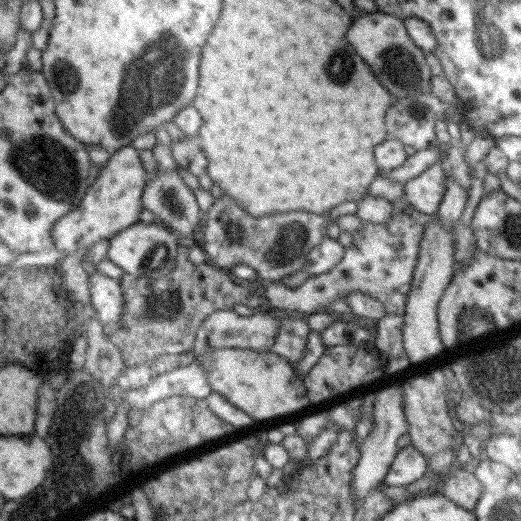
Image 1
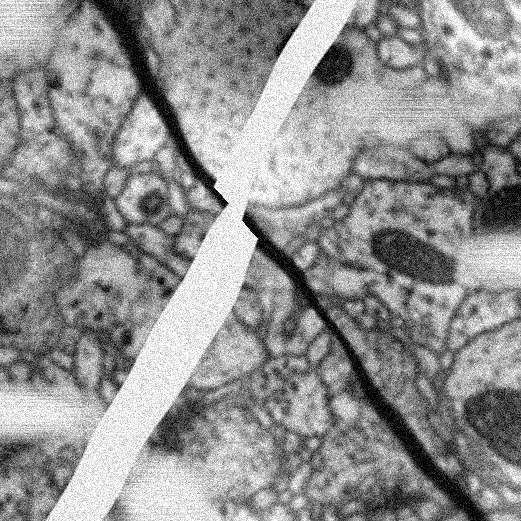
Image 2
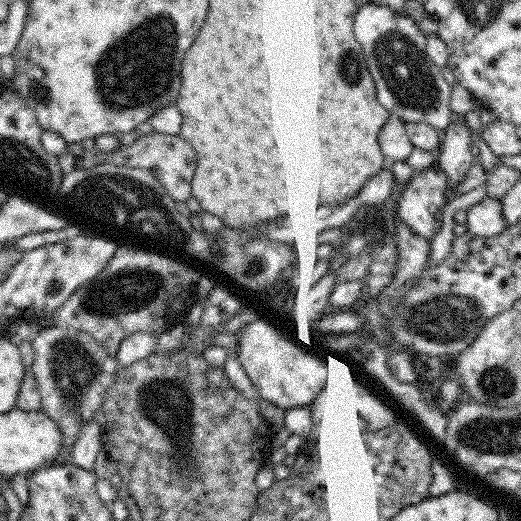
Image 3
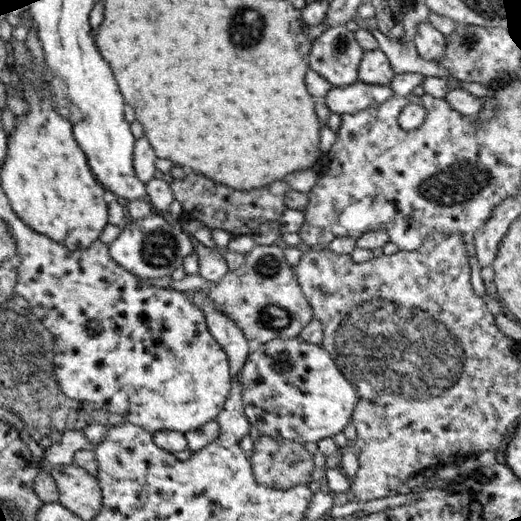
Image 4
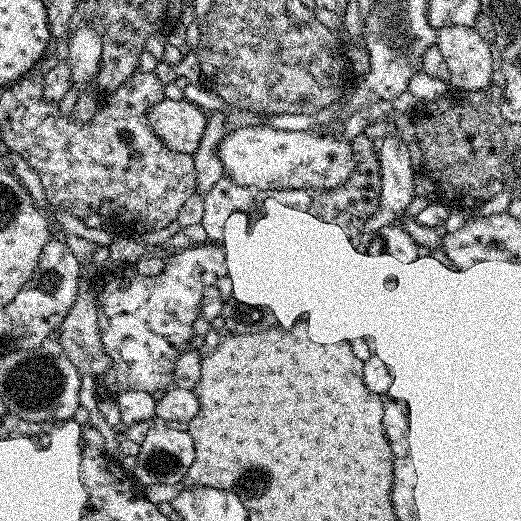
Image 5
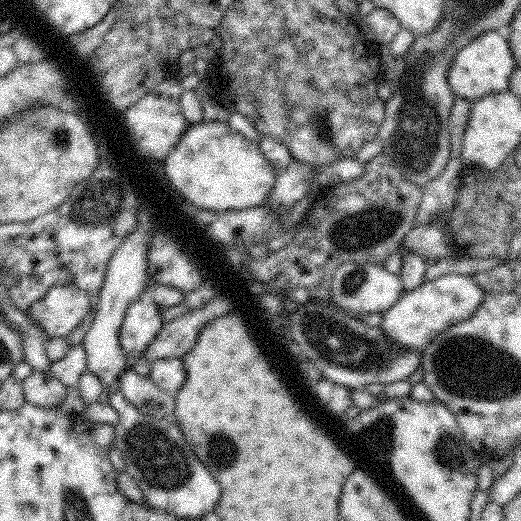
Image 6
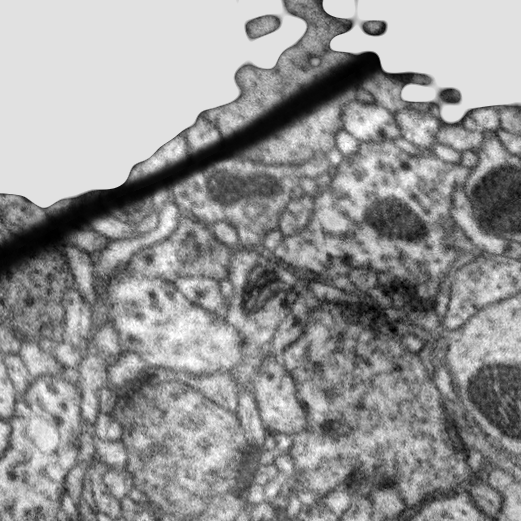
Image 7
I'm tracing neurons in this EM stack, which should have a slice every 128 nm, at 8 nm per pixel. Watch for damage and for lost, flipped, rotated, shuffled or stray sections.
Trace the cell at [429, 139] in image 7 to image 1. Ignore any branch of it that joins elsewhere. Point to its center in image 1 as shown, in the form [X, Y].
[425, 194]

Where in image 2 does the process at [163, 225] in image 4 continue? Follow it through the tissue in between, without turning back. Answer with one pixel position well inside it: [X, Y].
[144, 199]

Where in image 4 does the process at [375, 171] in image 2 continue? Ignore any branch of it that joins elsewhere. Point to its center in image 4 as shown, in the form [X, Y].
[344, 100]

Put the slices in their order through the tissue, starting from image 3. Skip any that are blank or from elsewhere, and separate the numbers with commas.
3, 6, 1, 5, 7, 2, 4

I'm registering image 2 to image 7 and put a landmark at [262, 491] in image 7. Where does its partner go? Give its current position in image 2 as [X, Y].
[295, 494]

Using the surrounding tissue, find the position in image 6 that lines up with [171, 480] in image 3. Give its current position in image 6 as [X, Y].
[309, 40]

